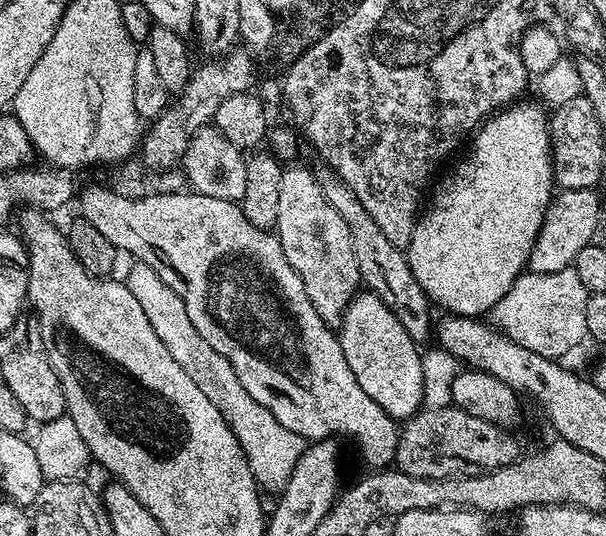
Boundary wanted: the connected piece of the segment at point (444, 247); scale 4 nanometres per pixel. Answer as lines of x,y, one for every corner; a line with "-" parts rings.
521,100
492,115
478,133
471,139
472,151
461,160
456,166
456,171
437,188
432,194
432,203
427,203
422,217
417,221
416,227
412,230
412,239
406,247
408,263
418,280
418,284
426,292
429,303
438,305
448,314
459,314
462,318
480,318
484,313
495,311
496,305
503,300
512,287
516,285
516,279
525,273
528,265
528,257
535,248
536,237
539,236
543,226
544,217
547,215
548,206
553,202
554,197
554,167
552,165
552,136
550,133
550,118
545,107
539,101

